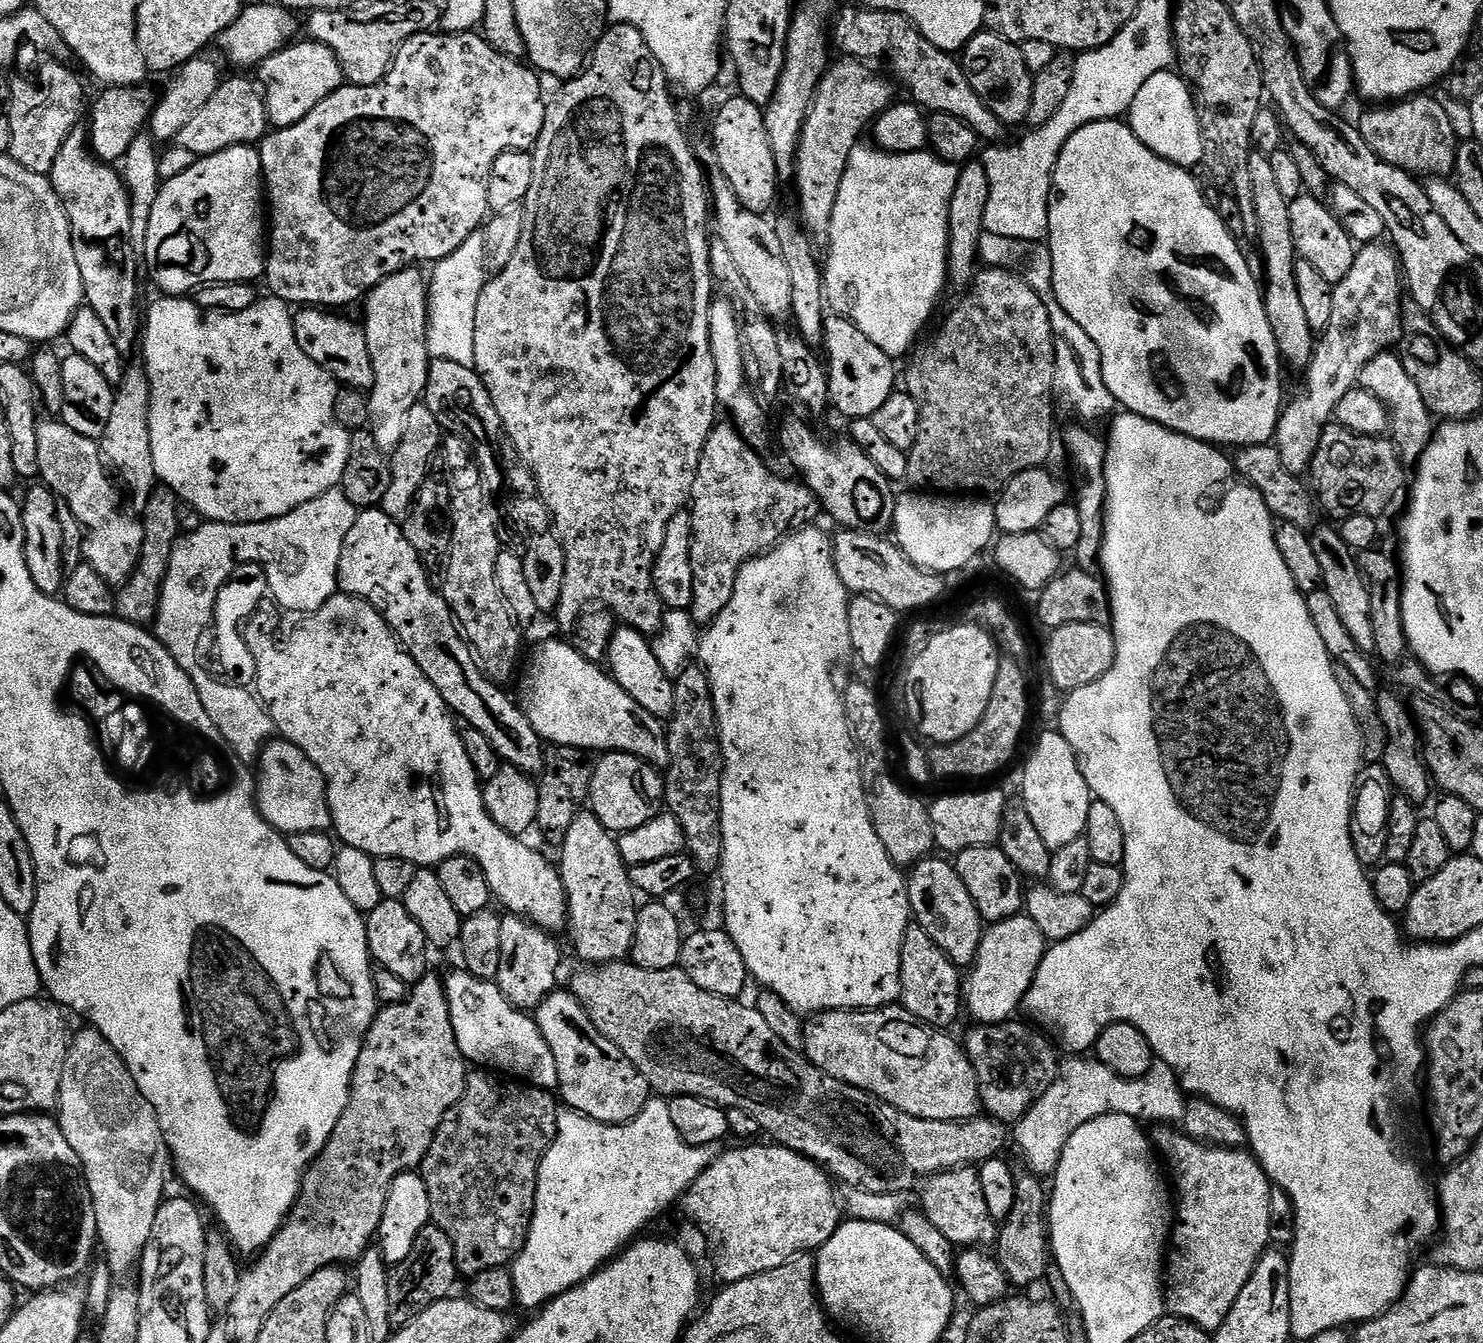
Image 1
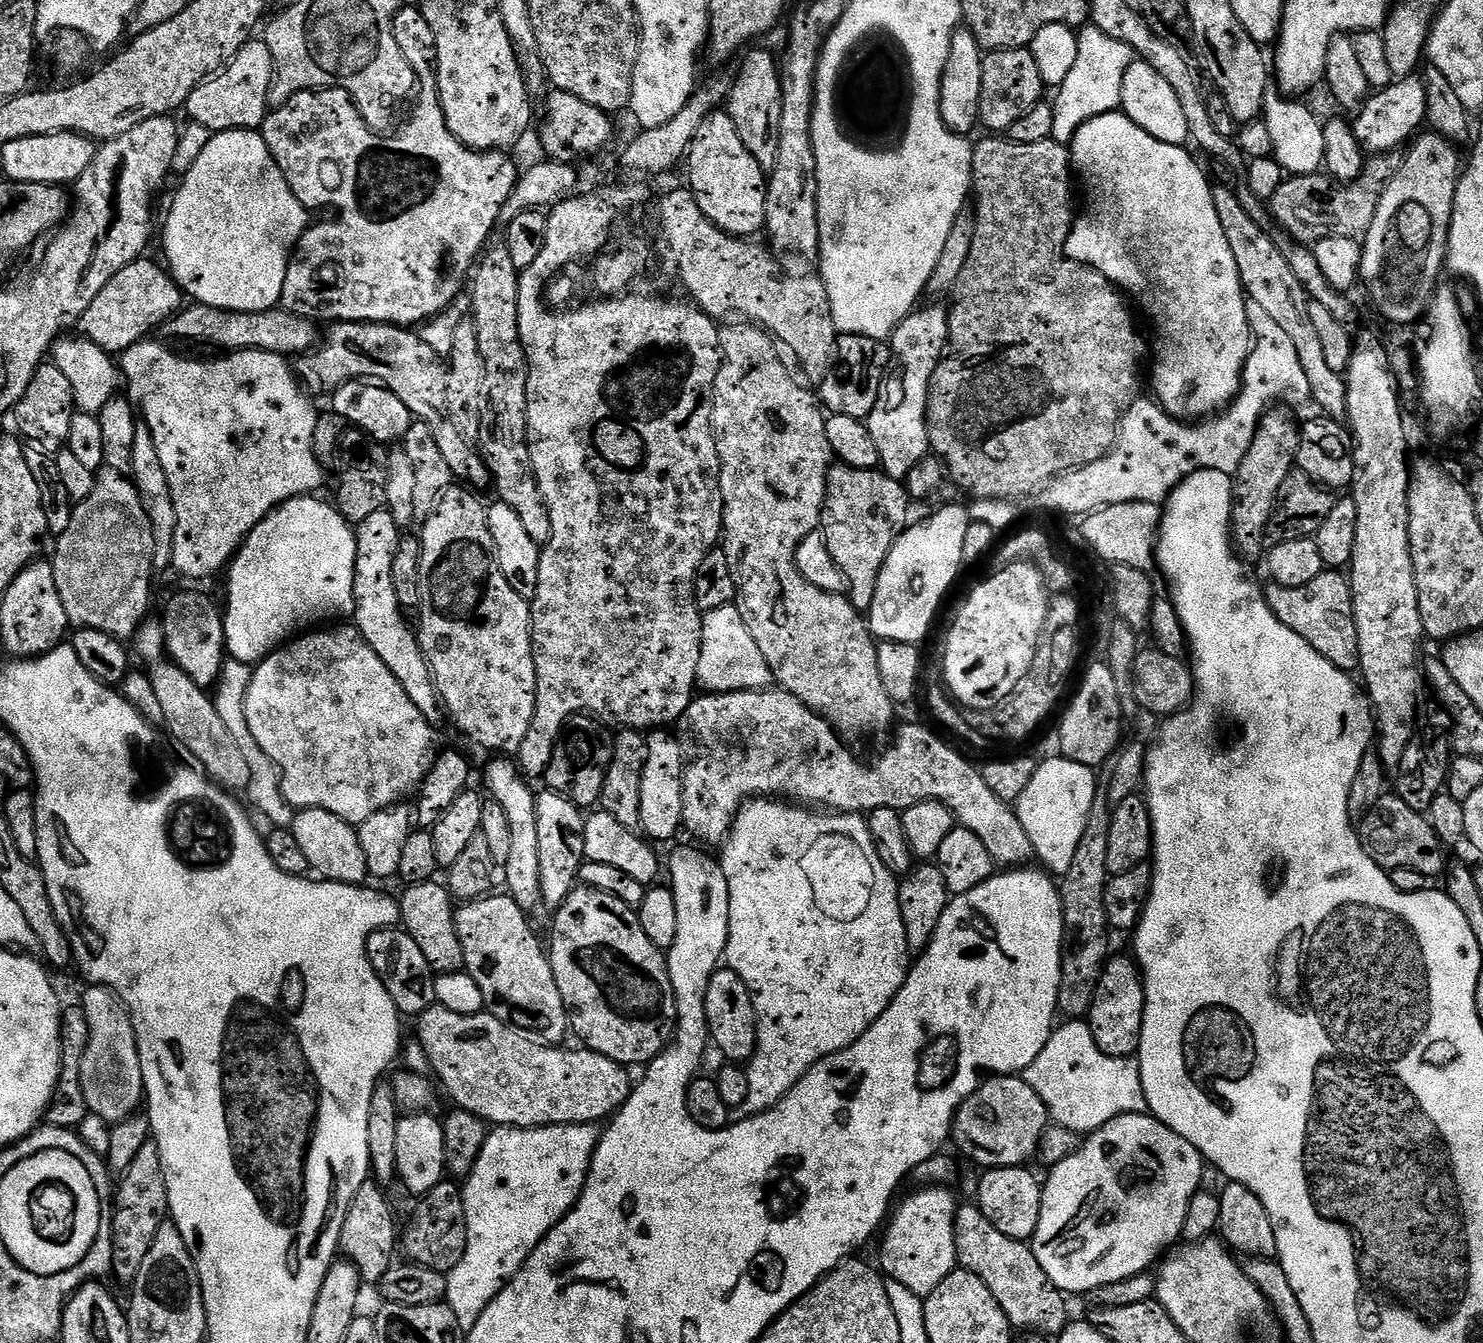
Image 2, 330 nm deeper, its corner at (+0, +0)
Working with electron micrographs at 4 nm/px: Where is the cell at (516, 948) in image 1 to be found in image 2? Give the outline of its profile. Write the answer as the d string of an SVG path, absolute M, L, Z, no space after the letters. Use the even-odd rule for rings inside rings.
M551 790L541 791L536 797L538 814L538 870L542 870L540 898L543 907L555 910L577 887L580 879L580 866L584 859L585 813L574 802L562 798Z

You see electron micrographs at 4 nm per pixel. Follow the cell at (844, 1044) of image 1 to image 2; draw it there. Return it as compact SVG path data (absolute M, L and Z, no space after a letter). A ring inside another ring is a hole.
M992 1074L956 1111L950 1140L966 1159L981 1164L981 1169L1018 1168L1035 1157L1049 1123L1042 1098L1019 1075Z

